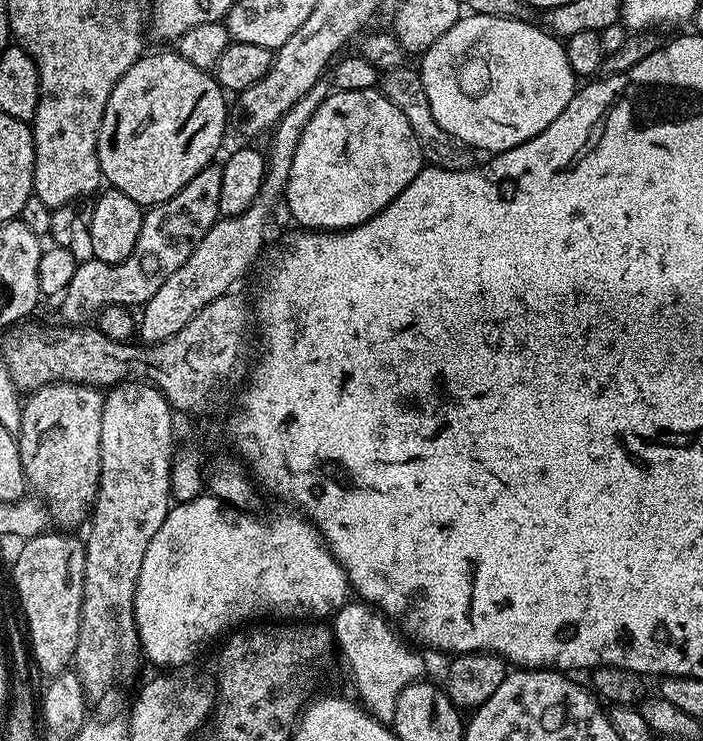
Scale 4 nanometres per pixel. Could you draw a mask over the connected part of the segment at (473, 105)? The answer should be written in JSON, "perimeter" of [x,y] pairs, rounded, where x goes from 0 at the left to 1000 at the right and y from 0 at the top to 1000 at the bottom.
{"perimeter":[[[696,22],[691,30],[677,31],[683,32],[656,30],[644,42],[629,46],[629,51],[623,51],[623,57],[617,57],[617,62],[607,65],[596,77],[595,96],[600,105],[600,116],[606,116],[606,132],[612,132],[612,154],[617,154],[617,165],[623,165],[623,170],[629,170],[629,175],[634,175],[634,181],[640,181],[656,194],[664,194],[667,200],[681,202],[684,206],[688,204],[694,205],[693,208],[704,208],[725,202],[731,197],[771,181],[771,175],[777,175],[777,170],[782,170],[782,165],[788,165],[788,159],[794,159],[794,154],[799,154],[799,148],[805,148],[811,132],[822,123],[822,104],[805,78],[802,59],[770,34],[768,39],[765,34],[757,32],[758,30],[737,27],[733,22]]]}

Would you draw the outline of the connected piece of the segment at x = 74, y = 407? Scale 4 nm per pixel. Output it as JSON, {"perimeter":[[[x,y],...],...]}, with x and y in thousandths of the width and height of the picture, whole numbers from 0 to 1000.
{"perimeter":[[[74,517],[60,521],[34,540],[31,575],[26,584],[28,622],[36,649],[51,657],[50,668],[85,695],[84,711],[108,715],[129,698],[131,683],[142,660],[142,603],[149,530],[141,522],[111,517]]]}

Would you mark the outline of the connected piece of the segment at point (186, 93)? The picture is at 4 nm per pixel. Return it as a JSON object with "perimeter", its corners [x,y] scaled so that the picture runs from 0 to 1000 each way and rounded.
{"perimeter":[[[255,69],[201,76],[185,94],[179,94],[179,100],[174,100],[174,105],[168,105],[156,127],[156,138],[151,138],[151,154],[145,154],[137,198],[144,239],[201,278],[229,275],[248,267],[270,240],[309,215],[307,204],[319,189],[319,171],[324,162],[327,167],[327,140],[319,134],[321,126],[306,101],[282,89],[270,89]]]}

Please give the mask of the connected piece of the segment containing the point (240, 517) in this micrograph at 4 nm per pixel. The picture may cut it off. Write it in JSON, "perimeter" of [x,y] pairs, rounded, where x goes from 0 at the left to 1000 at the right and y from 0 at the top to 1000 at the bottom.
{"perimeter":[[[286,667],[240,684],[236,704],[213,726],[213,737],[208,737],[193,787],[193,854],[209,895],[212,891],[223,896],[228,904],[256,904],[300,864],[312,865],[320,856],[351,843],[347,842],[351,837],[370,839],[374,831],[388,831],[393,839],[427,839],[434,834],[461,839],[496,812],[495,776],[472,750],[461,725],[425,690],[410,690],[415,691],[368,702],[368,695],[330,686],[300,667]]]}

